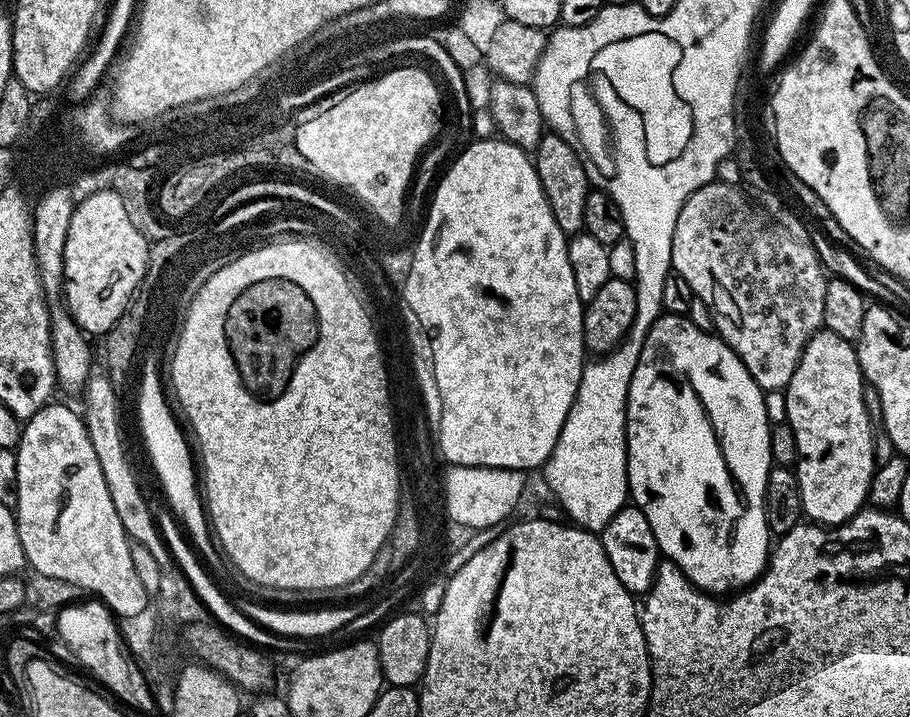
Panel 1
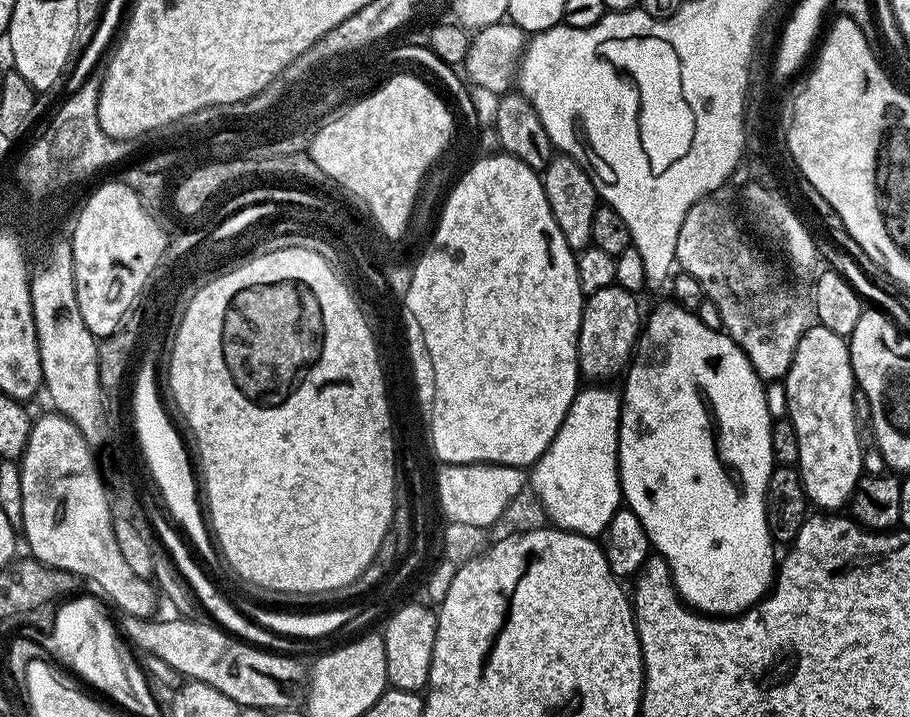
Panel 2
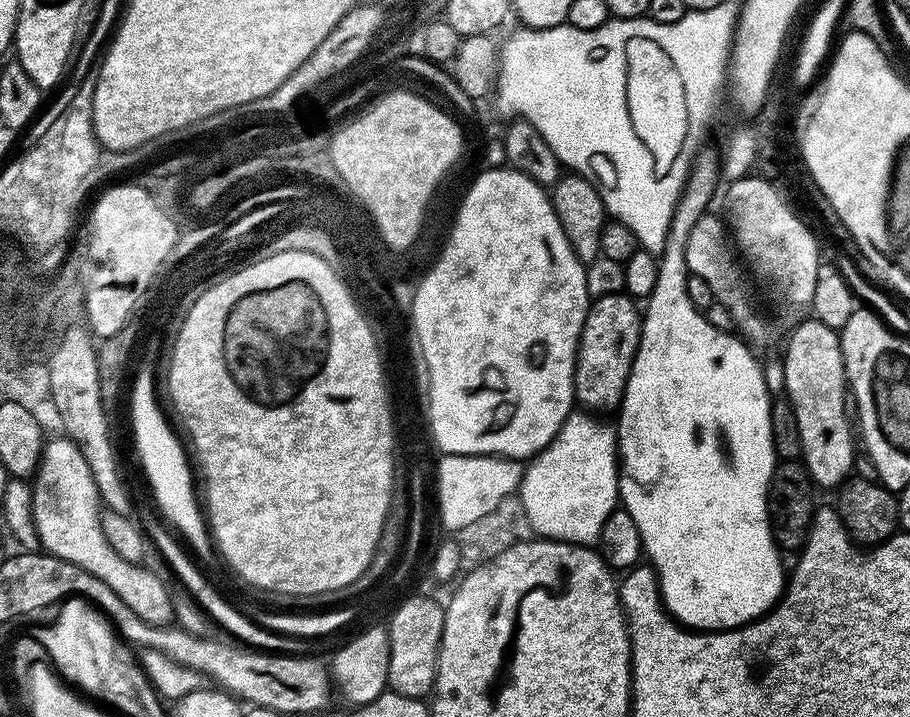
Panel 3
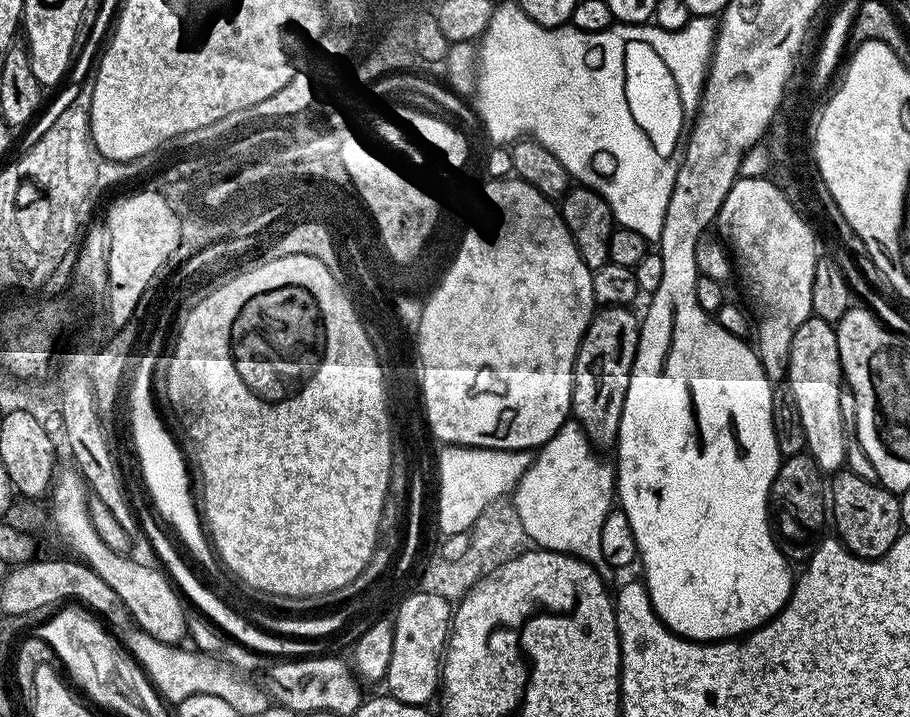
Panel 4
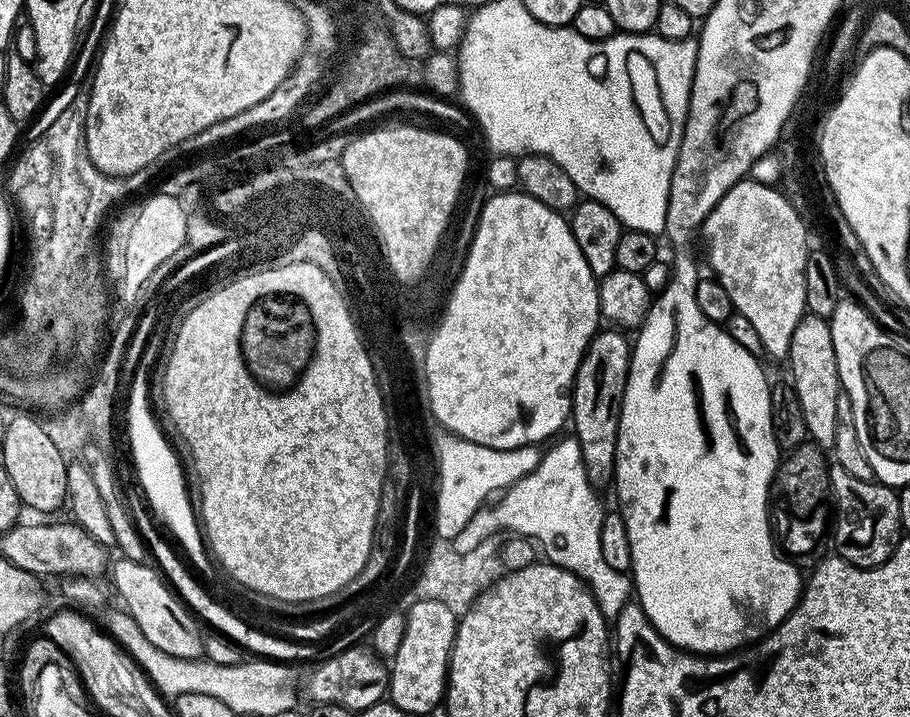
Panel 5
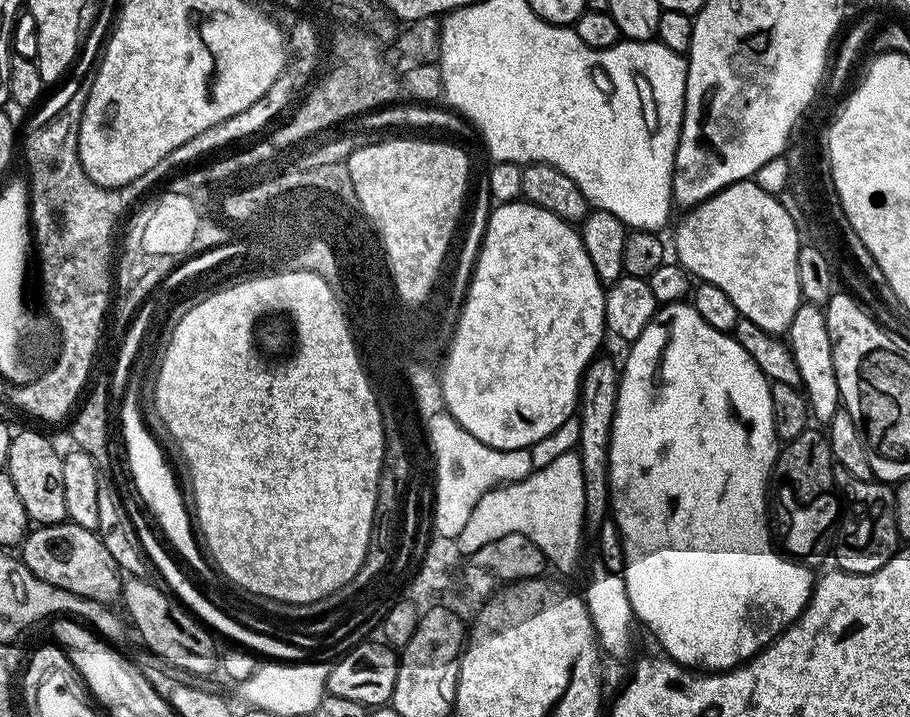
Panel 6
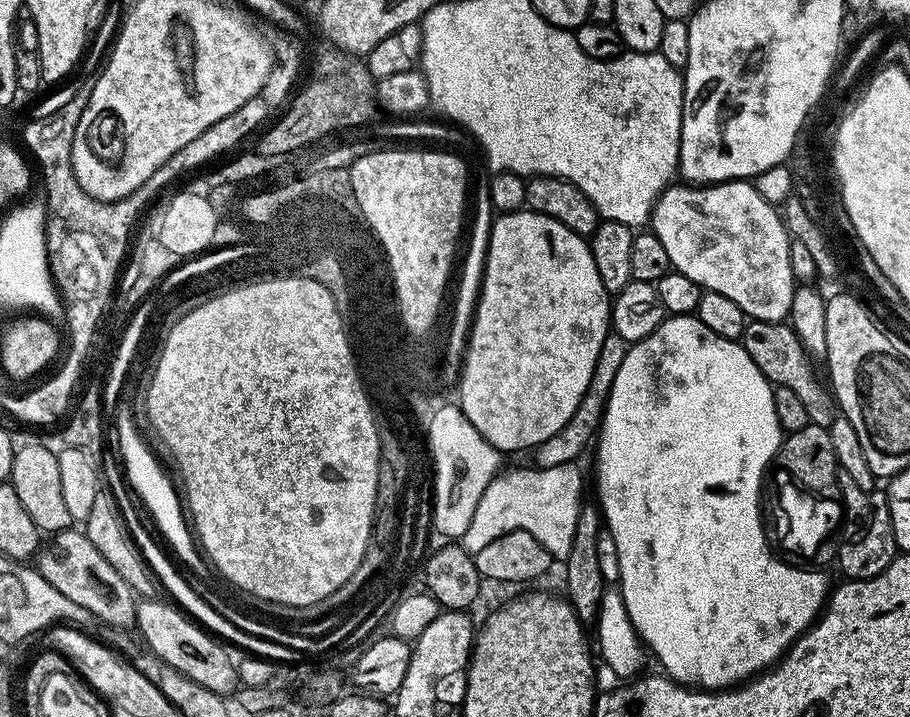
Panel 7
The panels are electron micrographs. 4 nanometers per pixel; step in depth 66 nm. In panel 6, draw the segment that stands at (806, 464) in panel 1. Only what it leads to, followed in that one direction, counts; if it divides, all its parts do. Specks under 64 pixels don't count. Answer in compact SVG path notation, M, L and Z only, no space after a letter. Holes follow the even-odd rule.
M801 303L794 314L786 333L786 343L794 354L794 362L798 366L800 384L805 396L808 397L808 407L811 415L823 422L829 422L841 407L838 378L834 374L834 350L830 346L830 330L826 326L824 308L819 304Z

